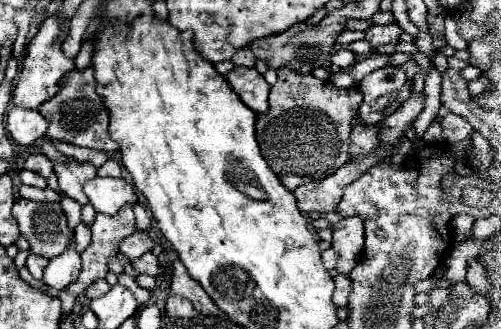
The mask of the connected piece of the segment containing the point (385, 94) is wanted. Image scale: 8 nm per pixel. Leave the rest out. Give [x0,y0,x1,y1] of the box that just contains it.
[358,66,410,126]

